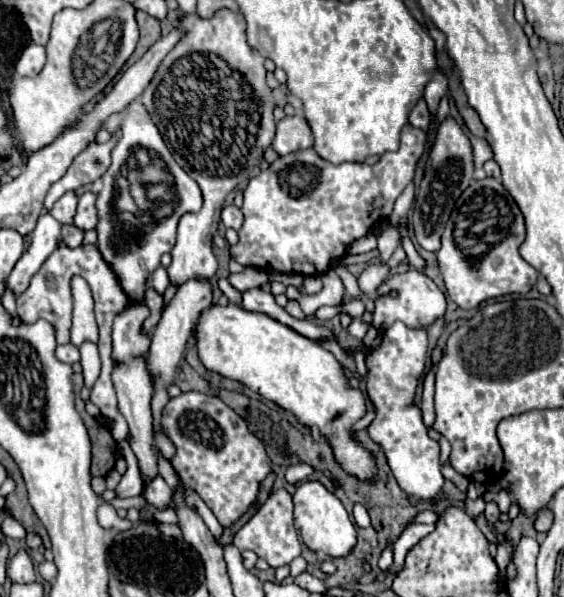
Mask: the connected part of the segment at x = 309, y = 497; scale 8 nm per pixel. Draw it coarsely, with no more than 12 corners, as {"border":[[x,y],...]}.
{"border":[[298,482],[294,526],[310,550],[340,558],[356,526],[322,482]]}

